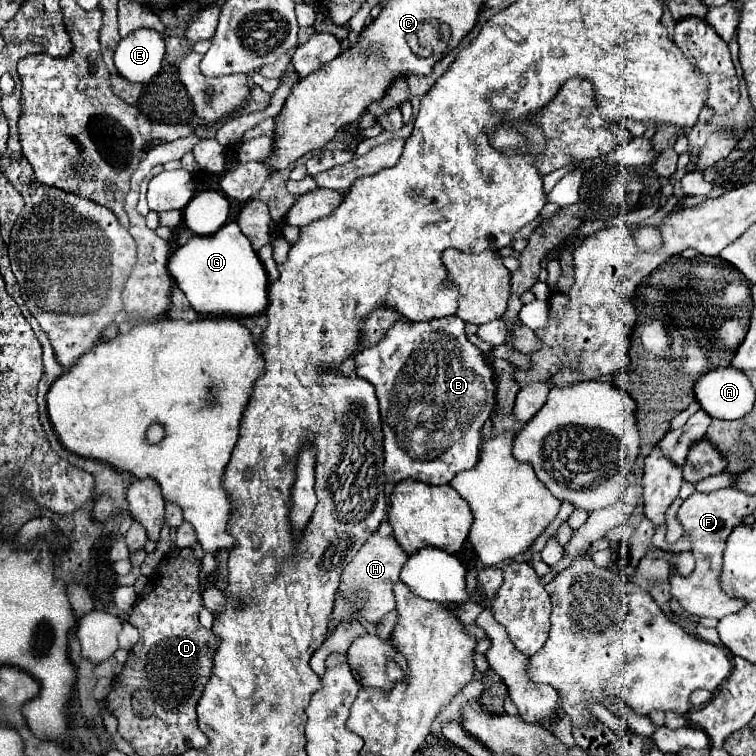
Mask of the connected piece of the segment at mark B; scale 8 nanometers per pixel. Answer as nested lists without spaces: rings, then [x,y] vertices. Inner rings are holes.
[[[456,315],[428,323],[396,321],[376,345],[362,349],[354,357],[356,373],[376,387],[380,401],[384,475],[390,483],[410,477],[430,485],[448,485],[456,473],[474,469],[480,459],[480,431],[496,407],[496,377],[482,351],[468,341],[464,325],[466,323]]]

